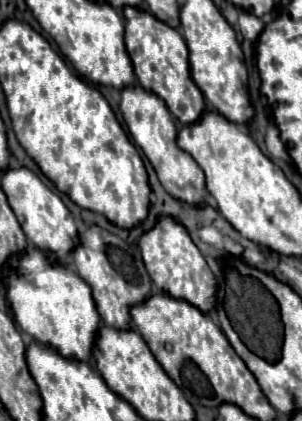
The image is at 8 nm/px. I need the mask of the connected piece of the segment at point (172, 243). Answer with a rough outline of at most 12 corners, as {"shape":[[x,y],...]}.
{"shape":[[170,214],[138,238],[158,290],[204,312],[216,278]]}

